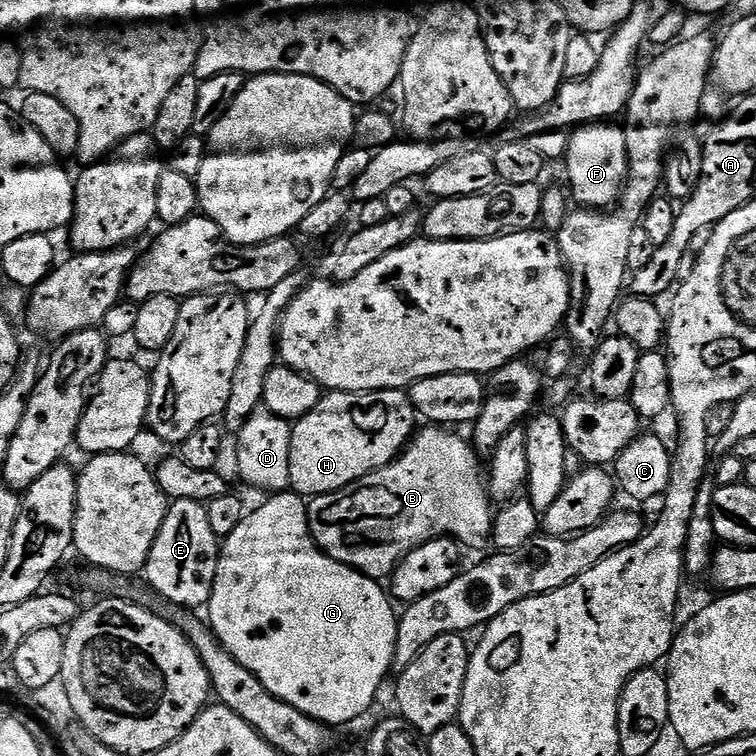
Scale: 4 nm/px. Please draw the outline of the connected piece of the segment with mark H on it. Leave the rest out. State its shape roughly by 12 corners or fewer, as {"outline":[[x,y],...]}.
{"outline":[[329,391],[292,424],[291,491],[342,490],[417,428],[407,391]]}

